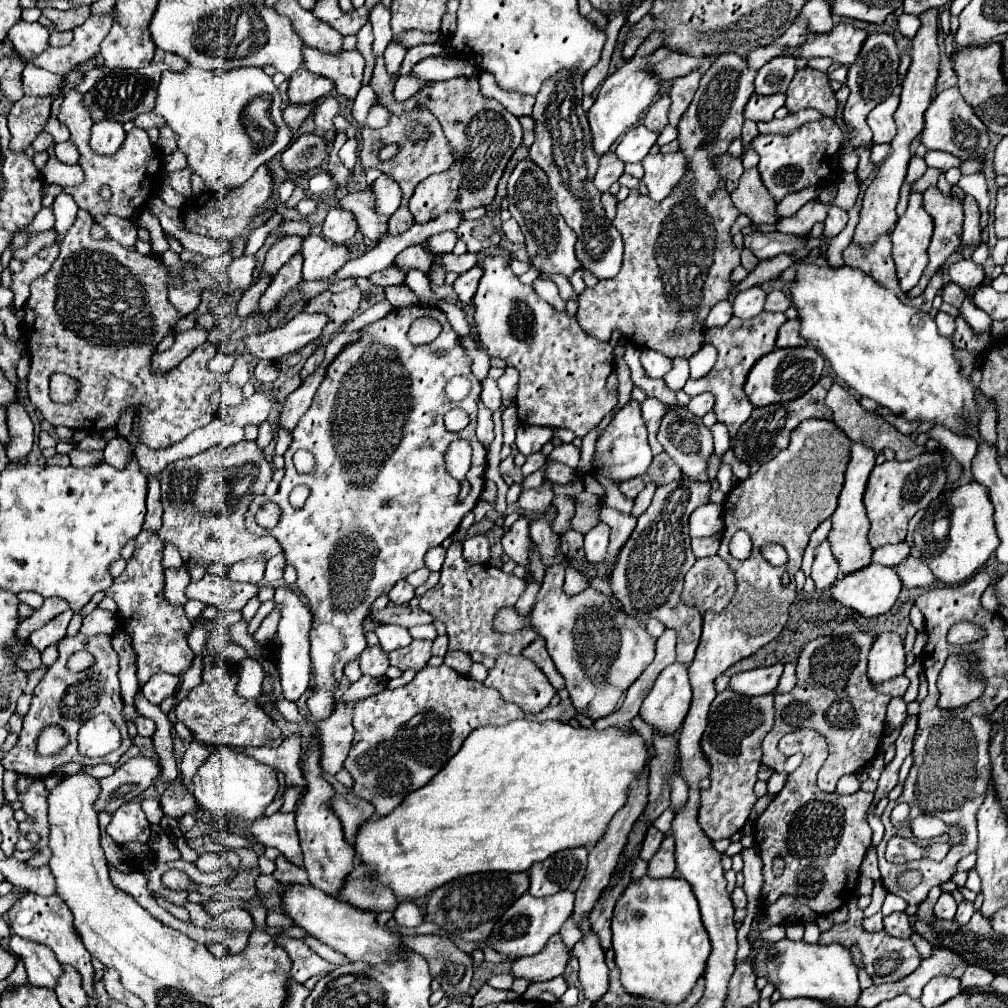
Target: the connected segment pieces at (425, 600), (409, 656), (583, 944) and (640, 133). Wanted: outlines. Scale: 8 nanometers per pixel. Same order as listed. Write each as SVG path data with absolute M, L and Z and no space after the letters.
M462 542L450 544L440 574L440 582L420 598L420 608L446 624L450 638L448 650L462 650L466 654L476 650L480 654L496 658L500 652L522 654L522 650L538 638L538 634L530 628L524 628L516 634L496 634L492 630L494 612L502 606L514 606L524 594L528 584L524 578L506 574L492 564L468 564L462 558Z
M412 640L412 644L408 644L408 648L396 648L388 654L390 664L398 666L402 670L414 668L414 670L422 670L428 660L430 660L430 648L432 644L428 644L428 640Z
M586 932L584 938L574 946L574 956L580 960L580 982L584 996L592 1002L600 1000L608 988L608 966L604 960L604 950L596 932Z
M638 124L638 126L630 128L624 134L624 138L620 140L620 144L618 144L618 148L616 148L614 154L622 162L626 162L626 164L628 162L640 162L648 154L648 150L656 142L656 138L658 138L656 132L652 132L652 130L644 128L642 124Z

